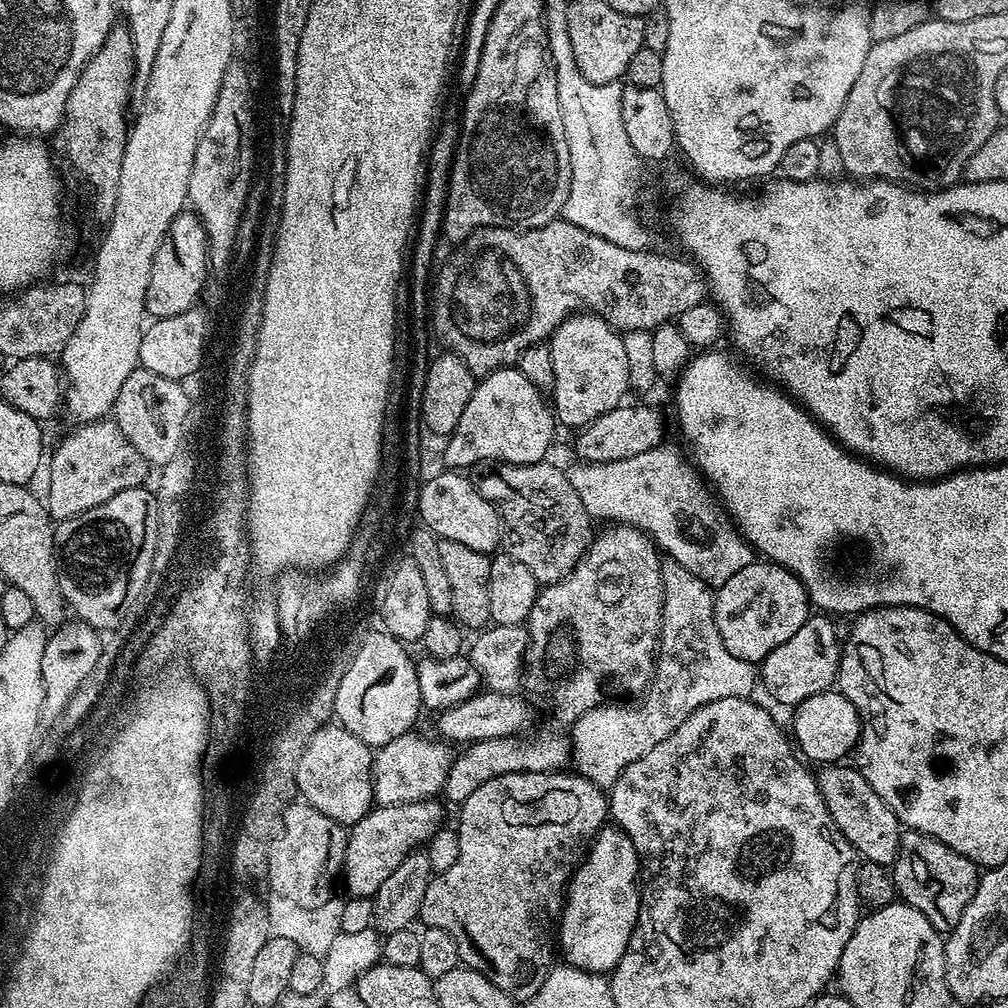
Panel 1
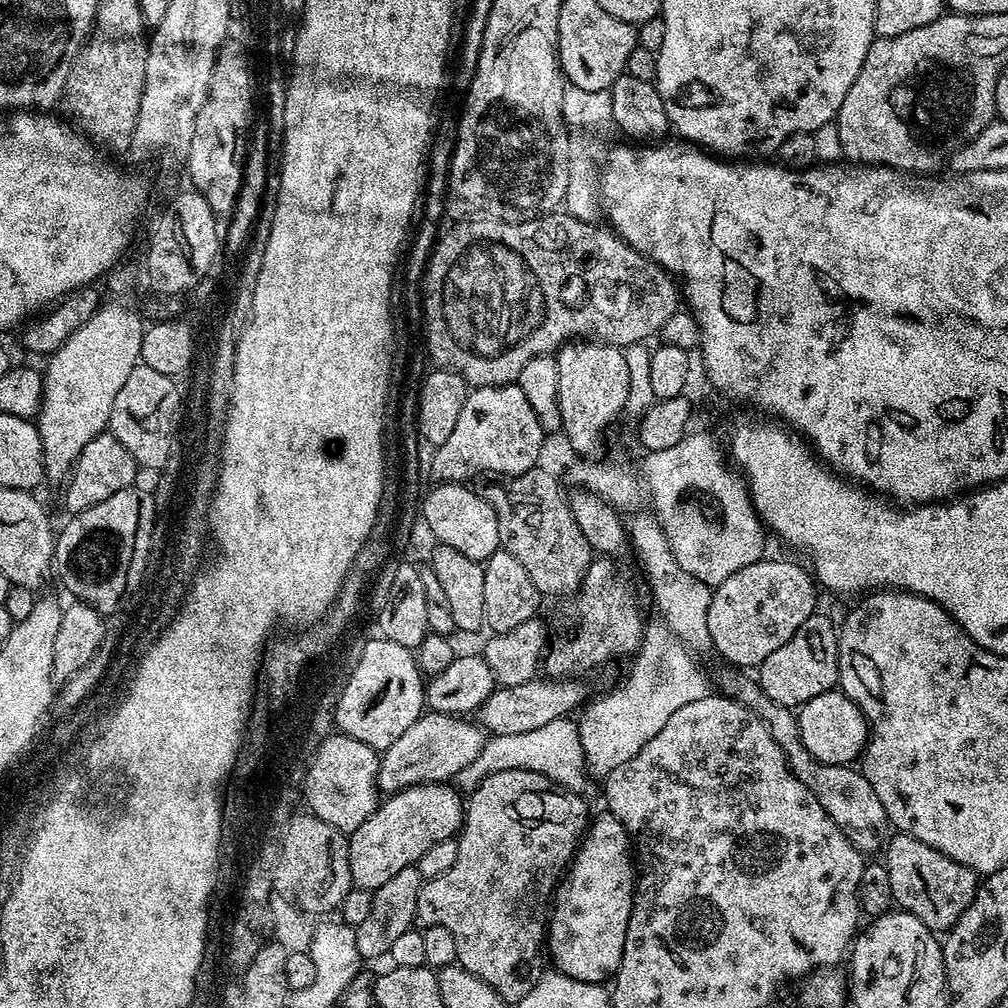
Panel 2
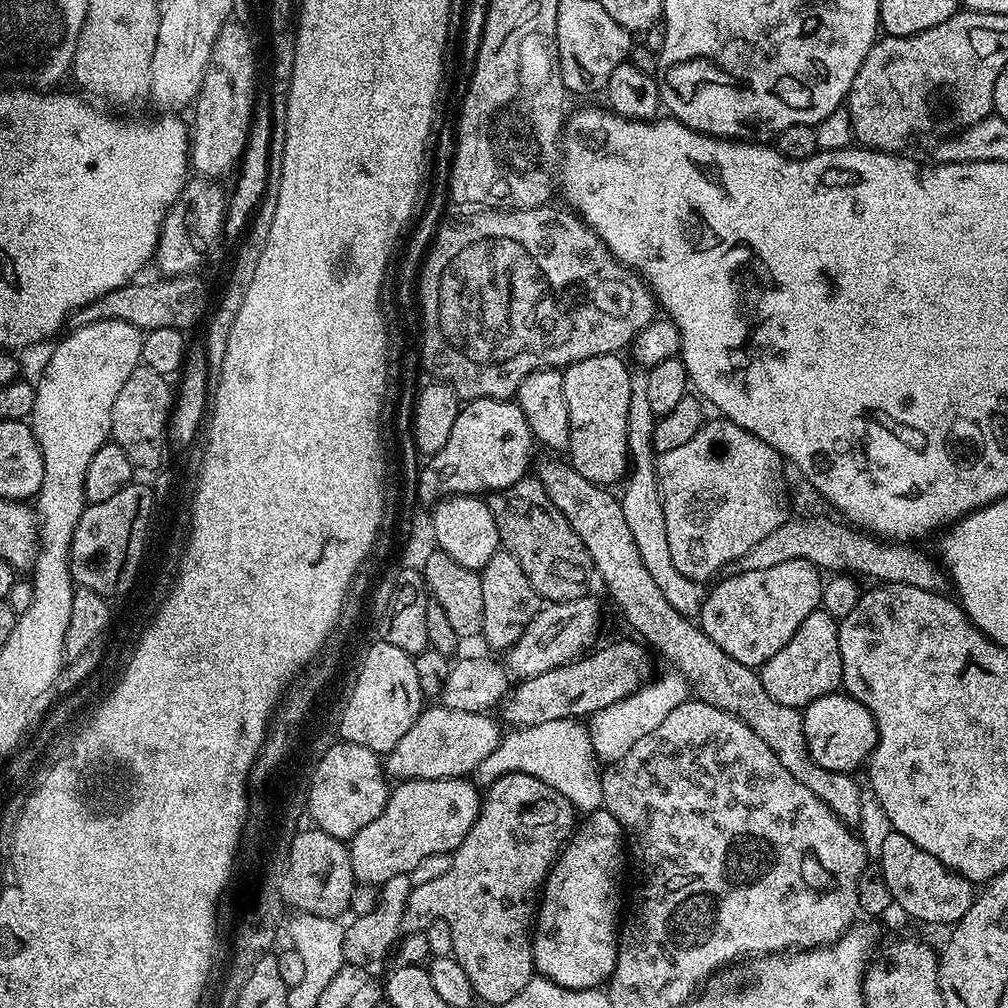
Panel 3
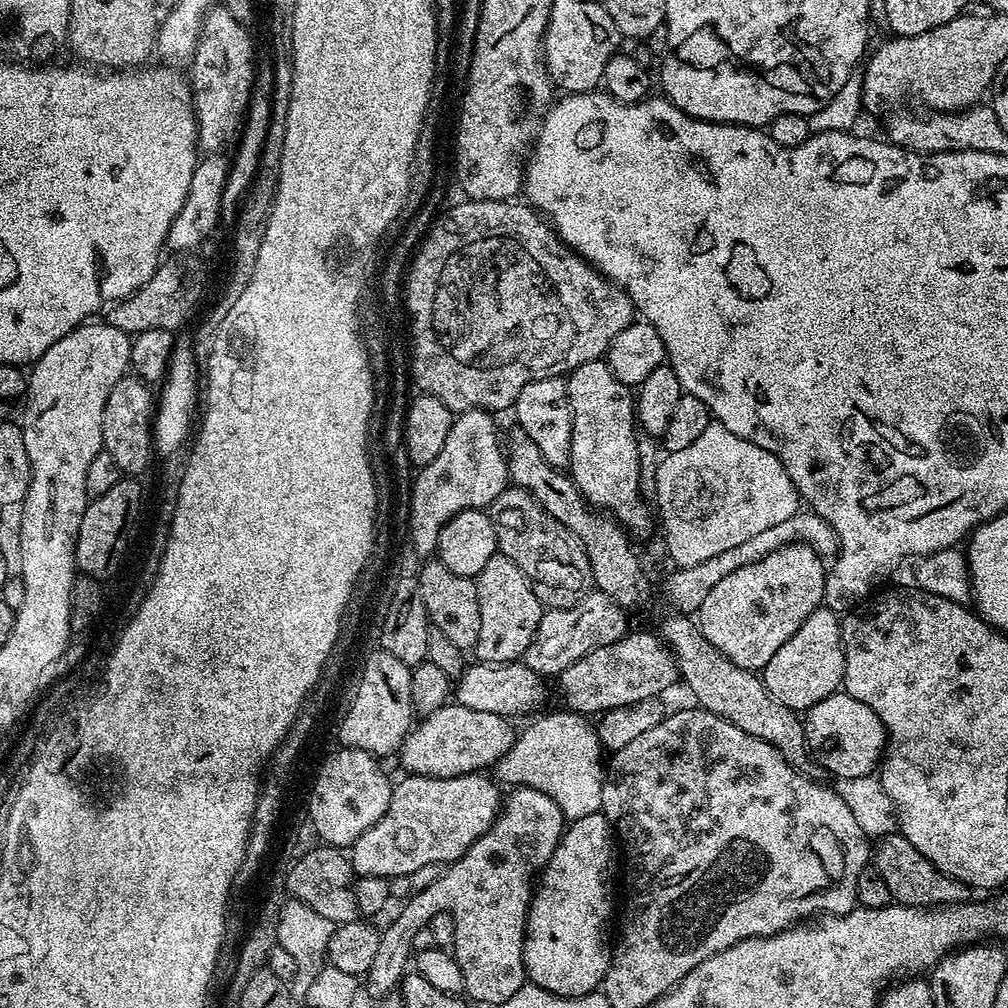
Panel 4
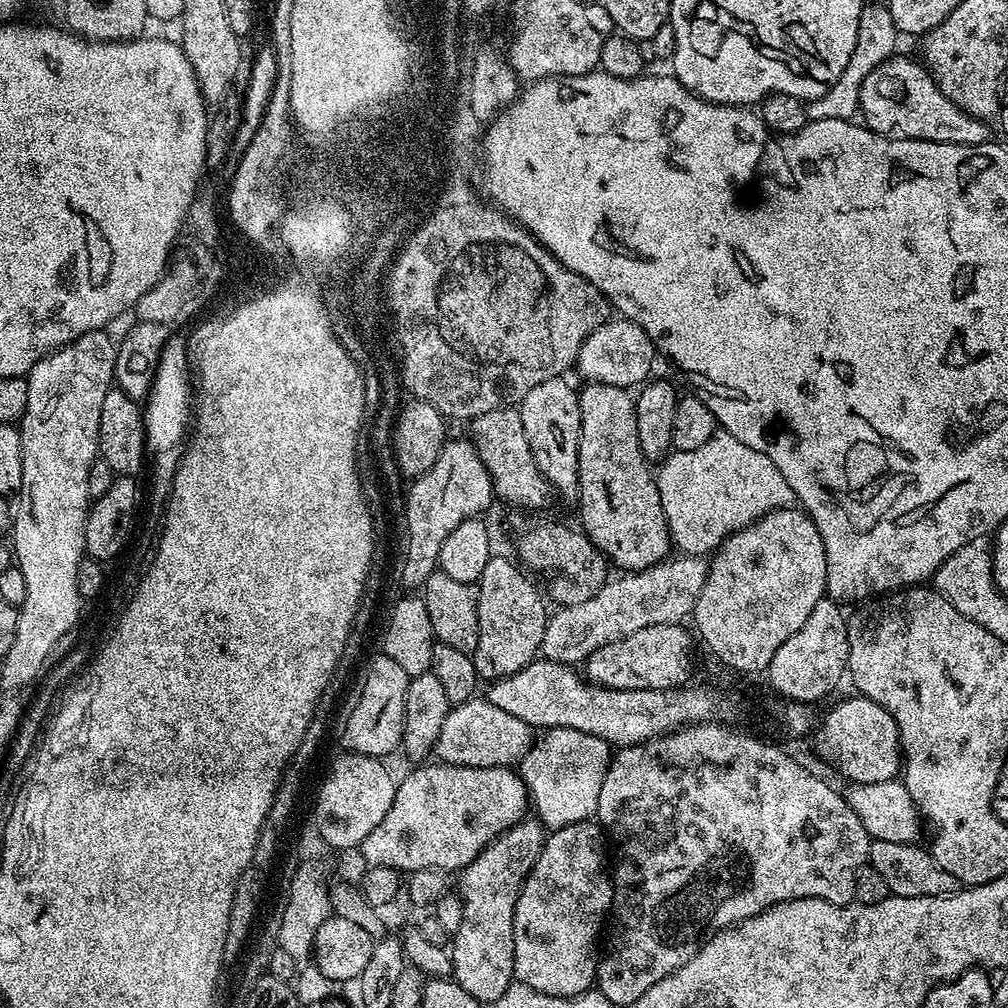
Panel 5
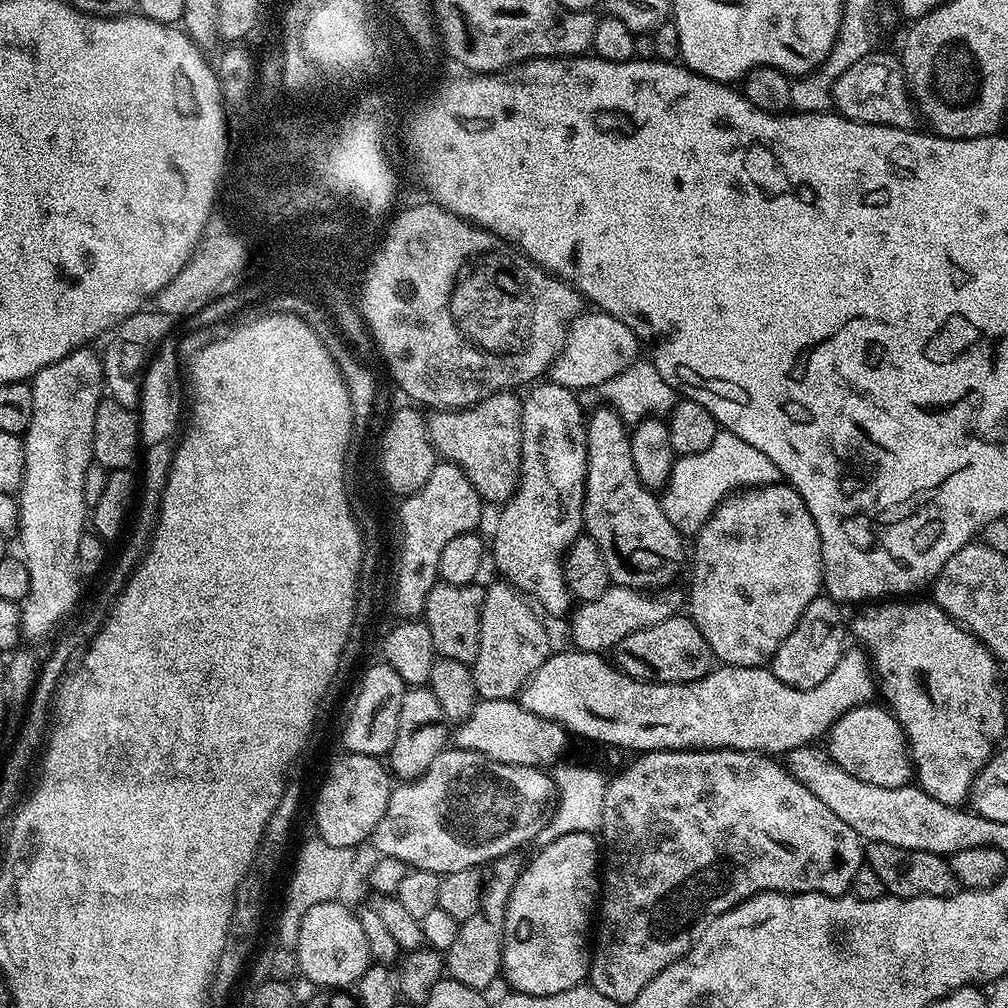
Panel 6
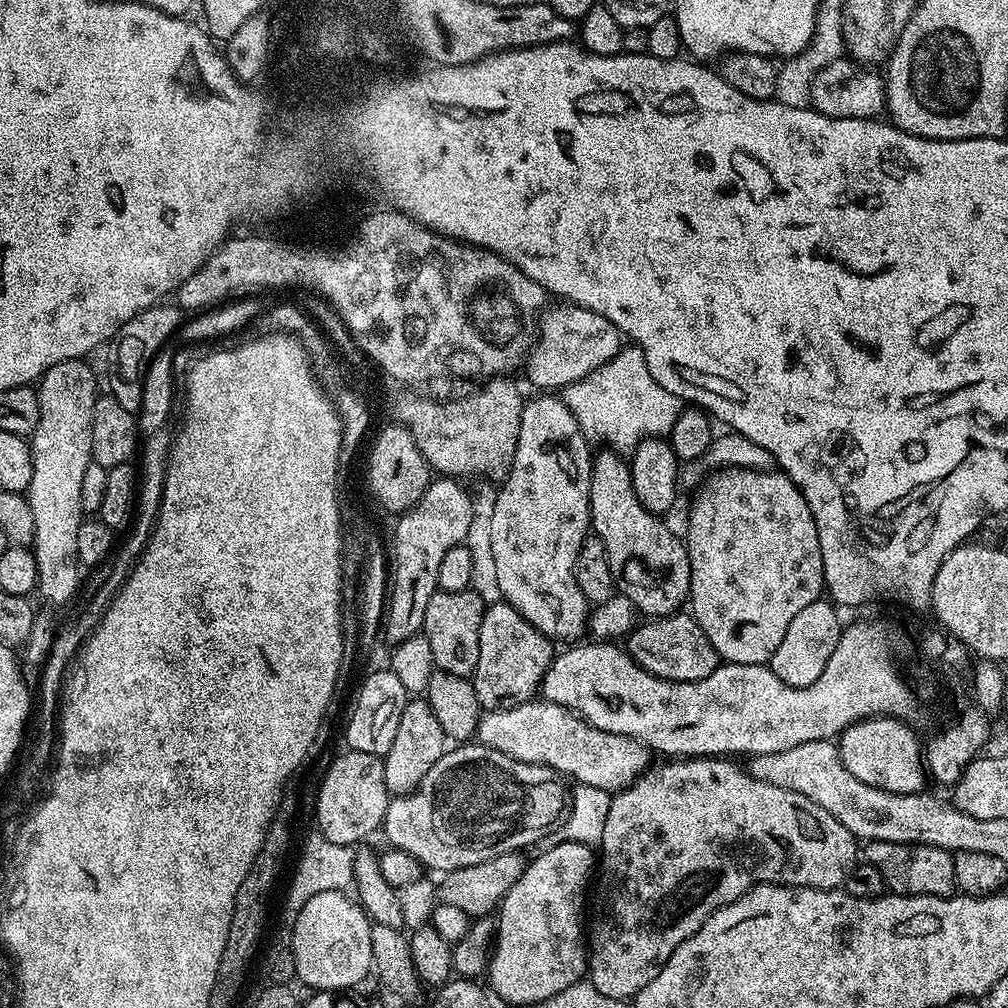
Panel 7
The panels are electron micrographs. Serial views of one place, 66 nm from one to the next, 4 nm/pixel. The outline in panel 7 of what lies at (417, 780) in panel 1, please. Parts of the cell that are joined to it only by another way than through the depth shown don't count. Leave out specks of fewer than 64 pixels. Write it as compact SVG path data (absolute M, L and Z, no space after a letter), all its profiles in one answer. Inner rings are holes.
M543 698L535 702L516 704L513 708L485 711L480 718L478 740L479 743L489 744L492 748L501 748L503 752L527 764L544 764L565 777L573 776L573 781L579 784L589 784L610 794L619 792L621 788L628 788L650 768L648 765L650 748L644 741L636 739L635 736L623 736L595 728L573 709L563 708L562 705Z

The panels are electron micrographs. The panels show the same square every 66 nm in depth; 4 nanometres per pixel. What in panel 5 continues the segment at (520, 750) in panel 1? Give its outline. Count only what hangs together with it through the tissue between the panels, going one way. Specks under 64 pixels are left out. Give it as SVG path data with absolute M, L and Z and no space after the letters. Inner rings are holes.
M549 728L543 736L544 740L537 739L518 764L535 811L536 808L540 811L540 822L545 829L555 830L592 820L598 806L598 790L602 790L602 778L606 778L613 749L607 740L573 728Z

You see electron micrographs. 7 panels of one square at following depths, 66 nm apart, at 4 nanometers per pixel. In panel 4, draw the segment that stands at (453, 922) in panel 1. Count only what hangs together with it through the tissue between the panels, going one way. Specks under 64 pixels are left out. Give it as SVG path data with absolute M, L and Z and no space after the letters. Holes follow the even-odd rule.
M523 786L511 789L513 792L503 797L502 807L496 820L458 858L453 864L441 871L440 877L430 886L413 891L412 897L400 908L400 913L392 920L388 929L380 932L378 954L374 954L374 962L370 962L370 970L366 974L368 992L372 998L389 996L401 987L405 975L404 963L409 963L413 951L412 940L419 937L420 930L426 928L439 912L449 912L454 918L454 938L451 951L458 966L462 970L464 992L469 1001L477 1000L480 1004L498 1006L506 1002L506 998L514 998L518 990L526 983L524 975L524 927L528 921L528 908L532 904L534 881L543 872L554 850L560 845L560 835L564 833L566 821L562 810L542 790L534 790Z

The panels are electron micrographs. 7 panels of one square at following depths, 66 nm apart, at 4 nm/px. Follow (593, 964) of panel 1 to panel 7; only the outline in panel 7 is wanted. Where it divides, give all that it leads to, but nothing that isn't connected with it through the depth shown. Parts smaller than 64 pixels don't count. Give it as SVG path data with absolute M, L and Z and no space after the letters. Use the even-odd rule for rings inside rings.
M560 840L556 842L553 848L548 848L545 852L537 854L533 860L529 859L524 865L524 873L522 878L518 878L518 882L514 882L514 886L510 886L510 890L505 894L503 900L498 905L498 913L500 917L494 920L494 947L491 949L488 957L488 967L486 969L487 987L491 989L497 997L501 996L508 1004L528 1004L534 1006L543 1000L554 998L554 994L562 994L562 990L566 990L570 986L581 983L585 979L588 970L588 952L586 951L586 924L580 921L580 915L585 915L586 904L584 908L584 887L588 884L588 875L594 872L594 852L589 845L579 844L578 842L570 842L569 840Z

